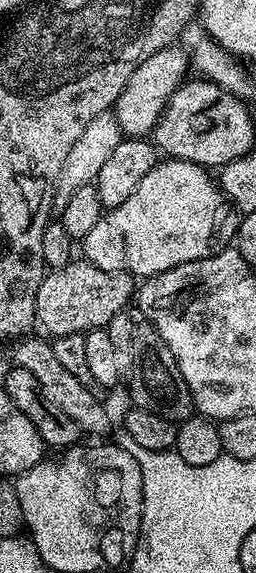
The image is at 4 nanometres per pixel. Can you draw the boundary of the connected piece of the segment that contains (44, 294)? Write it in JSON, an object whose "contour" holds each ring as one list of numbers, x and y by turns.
{"contour":[[72,260,66,266,62,266,58,270,50,270,46,277,43,278,40,288,36,292,36,300,34,301,34,317,36,319,37,325,39,327,43,326,47,330,45,333,50,336,57,336,60,334,85,334,88,330,100,330,106,328,111,320,118,314,123,313,127,309,125,307,129,304,131,305,132,299,136,294,136,282,133,277,129,274,121,274,120,272,104,272,102,268,96,268,91,265,90,262,85,260]]}

